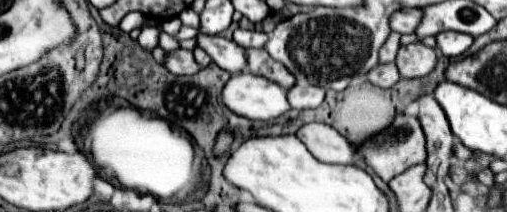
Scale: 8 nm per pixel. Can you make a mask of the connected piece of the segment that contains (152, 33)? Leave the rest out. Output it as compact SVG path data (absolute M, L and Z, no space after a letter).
M143 26L141 34L139 34L139 44L145 48L145 50L153 50L159 46L159 34L161 34L161 28L149 28L149 26Z

